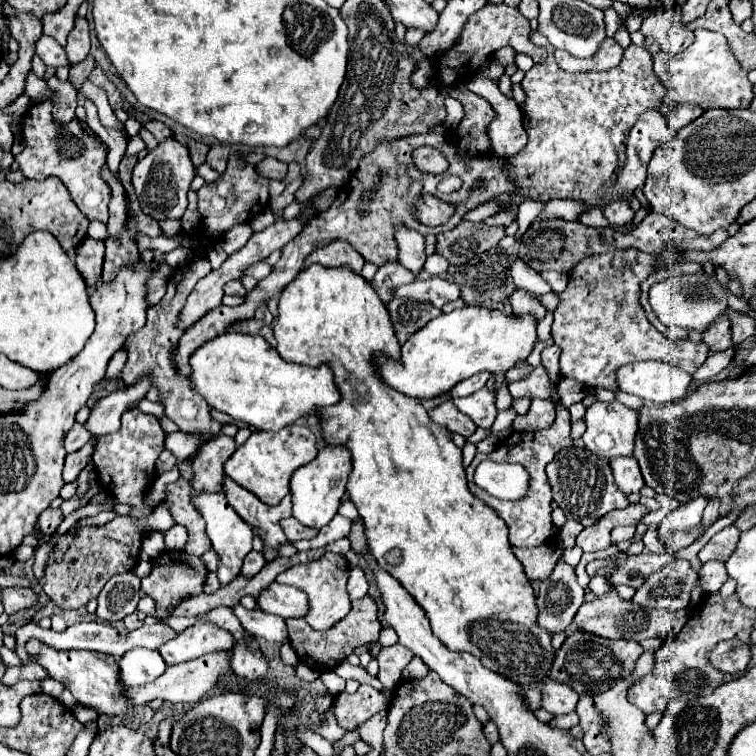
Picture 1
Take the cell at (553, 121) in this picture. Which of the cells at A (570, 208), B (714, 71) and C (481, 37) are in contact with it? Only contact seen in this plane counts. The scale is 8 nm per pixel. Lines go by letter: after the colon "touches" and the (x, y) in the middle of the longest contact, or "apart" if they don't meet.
A: touches (570, 199)
B: touches (657, 74)
C: touches (538, 45)

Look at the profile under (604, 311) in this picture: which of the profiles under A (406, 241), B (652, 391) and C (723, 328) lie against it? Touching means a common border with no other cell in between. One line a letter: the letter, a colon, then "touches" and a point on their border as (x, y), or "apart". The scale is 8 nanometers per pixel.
A: apart
B: touches (646, 360)
C: touches (707, 347)

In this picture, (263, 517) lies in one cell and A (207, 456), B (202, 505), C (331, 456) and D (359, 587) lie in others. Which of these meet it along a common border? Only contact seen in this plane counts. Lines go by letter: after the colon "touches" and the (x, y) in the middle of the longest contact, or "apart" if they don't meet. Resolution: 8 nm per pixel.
A: touches (221, 483)
B: touches (237, 512)
C: touches (291, 504)
D: apart

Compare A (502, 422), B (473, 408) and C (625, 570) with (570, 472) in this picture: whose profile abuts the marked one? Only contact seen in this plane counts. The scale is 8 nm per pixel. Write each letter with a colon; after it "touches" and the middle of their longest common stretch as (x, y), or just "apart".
A: apart
B: apart
C: apart

